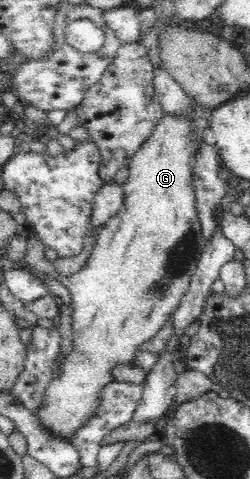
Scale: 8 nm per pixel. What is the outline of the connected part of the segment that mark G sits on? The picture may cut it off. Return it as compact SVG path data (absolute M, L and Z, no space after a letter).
M192 100L192 107L188 109L188 115L168 115L164 113L164 117L156 123L156 127L152 129L152 135L148 137L148 141L142 144L142 147L132 156L130 159L128 171L129 175L126 181L122 184L124 188L124 203L120 207L117 215L114 215L107 223L104 223L104 227L100 228L96 234L95 246L92 249L92 253L85 265L81 267L80 271L72 274L71 276L61 276L58 281L68 288L71 295L71 308L72 308L72 335L74 335L72 343L72 351L64 357L61 363L57 365L53 373L52 379L47 383L44 390L43 400L39 410L36 413L42 419L42 426L48 430L48 432L58 435L58 438L66 440L68 443L72 443L75 439L75 432L80 430L92 416L96 416L98 407L98 393L108 385L108 383L114 382L114 376L110 372L114 367L124 367L124 365L130 365L130 361L136 359L136 354L140 351L140 347L150 341L150 338L154 337L162 327L166 319L170 317L172 311L176 311L177 306L183 299L183 295L186 293L187 287L189 286L190 278L196 271L198 259L202 255L205 247L205 240L203 239L203 232L201 228L200 220L198 219L198 212L196 212L195 205L195 193L194 186L192 185L192 158L197 152L197 147L204 139L211 140L209 137L209 119L210 115L206 107L202 107L199 103Z

